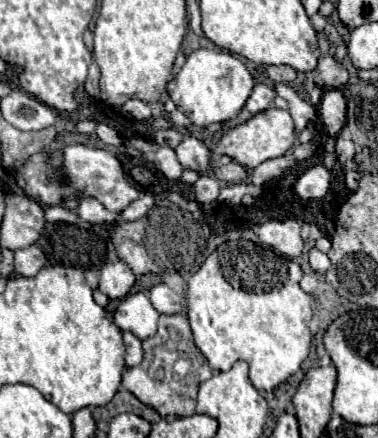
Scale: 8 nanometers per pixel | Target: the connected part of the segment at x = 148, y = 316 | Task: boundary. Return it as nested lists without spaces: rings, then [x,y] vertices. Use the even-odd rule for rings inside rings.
[[[136,292],[136,294],[128,294],[120,302],[118,310],[114,312],[114,324],[120,330],[128,330],[136,338],[146,340],[156,334],[158,316],[160,314],[154,310],[148,296],[144,292]]]

